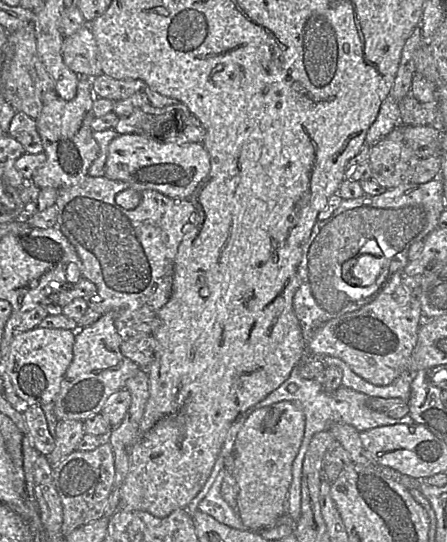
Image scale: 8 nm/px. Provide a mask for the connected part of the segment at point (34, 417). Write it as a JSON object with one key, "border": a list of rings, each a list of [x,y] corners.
{"border":[[[25,407],[22,414],[25,425],[24,437],[39,454],[51,454],[55,448],[55,437],[50,433],[42,407]]]}

